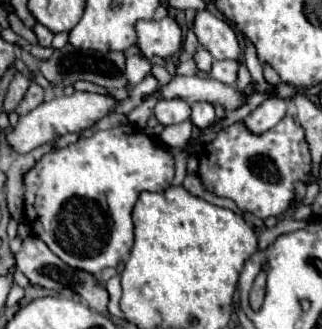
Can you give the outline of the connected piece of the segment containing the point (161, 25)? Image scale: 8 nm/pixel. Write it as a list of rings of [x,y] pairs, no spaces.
[[[173,17],[137,23],[137,45],[143,57],[171,57],[181,49],[181,27]]]

